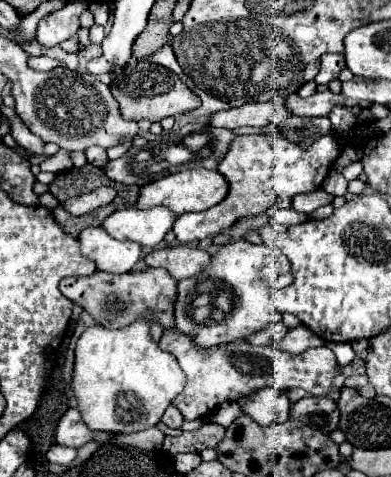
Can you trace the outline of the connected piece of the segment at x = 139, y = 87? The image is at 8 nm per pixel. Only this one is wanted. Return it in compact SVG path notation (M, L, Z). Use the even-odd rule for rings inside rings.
M131 60L129 66L113 74L111 94L117 100L121 116L125 120L145 118L149 122L161 122L167 116L179 116L183 112L191 112L201 104L201 100L173 72L149 60Z

